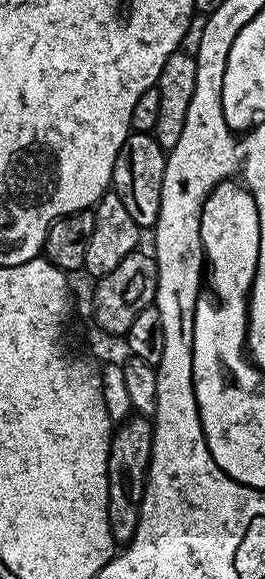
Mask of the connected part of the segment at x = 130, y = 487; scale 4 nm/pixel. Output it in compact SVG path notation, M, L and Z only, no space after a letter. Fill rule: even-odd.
M137 414L123 420L113 429L108 454L108 526L115 545L125 546L136 534L140 506L146 493L146 476L150 472L150 455L154 445L154 425Z

